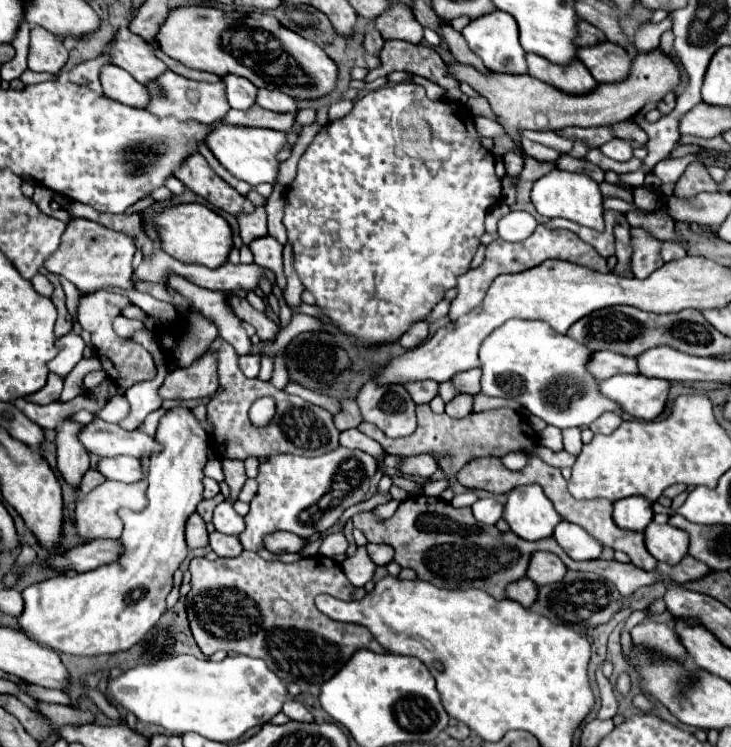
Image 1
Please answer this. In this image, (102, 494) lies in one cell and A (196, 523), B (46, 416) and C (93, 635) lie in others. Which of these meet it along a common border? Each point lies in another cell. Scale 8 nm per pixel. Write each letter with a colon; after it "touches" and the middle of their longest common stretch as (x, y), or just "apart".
A: apart
B: apart
C: touches (132, 509)

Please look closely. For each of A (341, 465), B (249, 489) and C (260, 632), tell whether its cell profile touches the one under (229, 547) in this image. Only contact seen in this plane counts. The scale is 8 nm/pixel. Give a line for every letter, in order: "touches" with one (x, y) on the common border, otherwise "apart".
A: touches (240, 542)
B: apart
C: touches (229, 557)

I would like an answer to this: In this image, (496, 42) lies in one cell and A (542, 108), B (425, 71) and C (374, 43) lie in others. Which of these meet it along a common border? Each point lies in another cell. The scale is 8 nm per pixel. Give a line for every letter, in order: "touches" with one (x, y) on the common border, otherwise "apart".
A: touches (508, 73)
B: apart
C: apart

